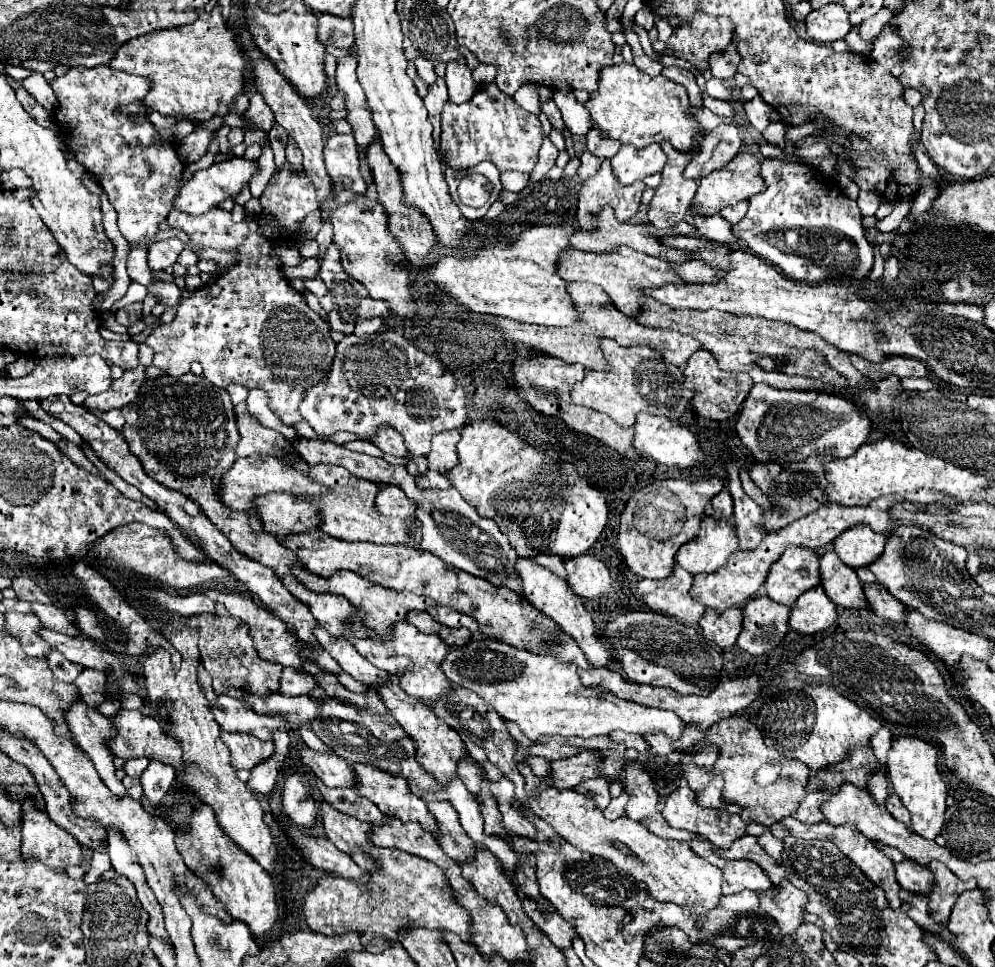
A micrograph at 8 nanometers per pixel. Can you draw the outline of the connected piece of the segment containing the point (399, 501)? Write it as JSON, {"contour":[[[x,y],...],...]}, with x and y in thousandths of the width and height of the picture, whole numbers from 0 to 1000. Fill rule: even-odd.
{"contour":[[[380,499],[380,512],[378,512],[376,524],[378,524],[380,533],[404,537],[412,549],[416,549],[420,545],[418,518],[410,516],[408,510],[404,508],[404,504],[400,504],[400,502]]]}

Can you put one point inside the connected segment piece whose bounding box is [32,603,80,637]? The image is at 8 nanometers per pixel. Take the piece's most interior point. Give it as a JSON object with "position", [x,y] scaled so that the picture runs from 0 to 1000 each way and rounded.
{"position":[51,637]}

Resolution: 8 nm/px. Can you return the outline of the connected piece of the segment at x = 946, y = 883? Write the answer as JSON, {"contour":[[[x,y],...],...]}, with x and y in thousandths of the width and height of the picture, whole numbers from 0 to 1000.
{"contour":[[[937,890],[933,895],[933,899],[937,899],[939,907],[941,907],[941,919],[935,923],[935,942],[941,946],[939,950],[943,954],[951,954],[953,946],[957,944],[957,938],[961,934],[961,930],[965,928],[967,921],[971,919],[979,919],[981,911],[965,911],[951,895],[947,895],[945,890]]]}

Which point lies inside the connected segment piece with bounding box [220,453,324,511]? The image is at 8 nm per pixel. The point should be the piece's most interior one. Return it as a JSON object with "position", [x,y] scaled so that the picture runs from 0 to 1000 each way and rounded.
{"position":[259,490]}

